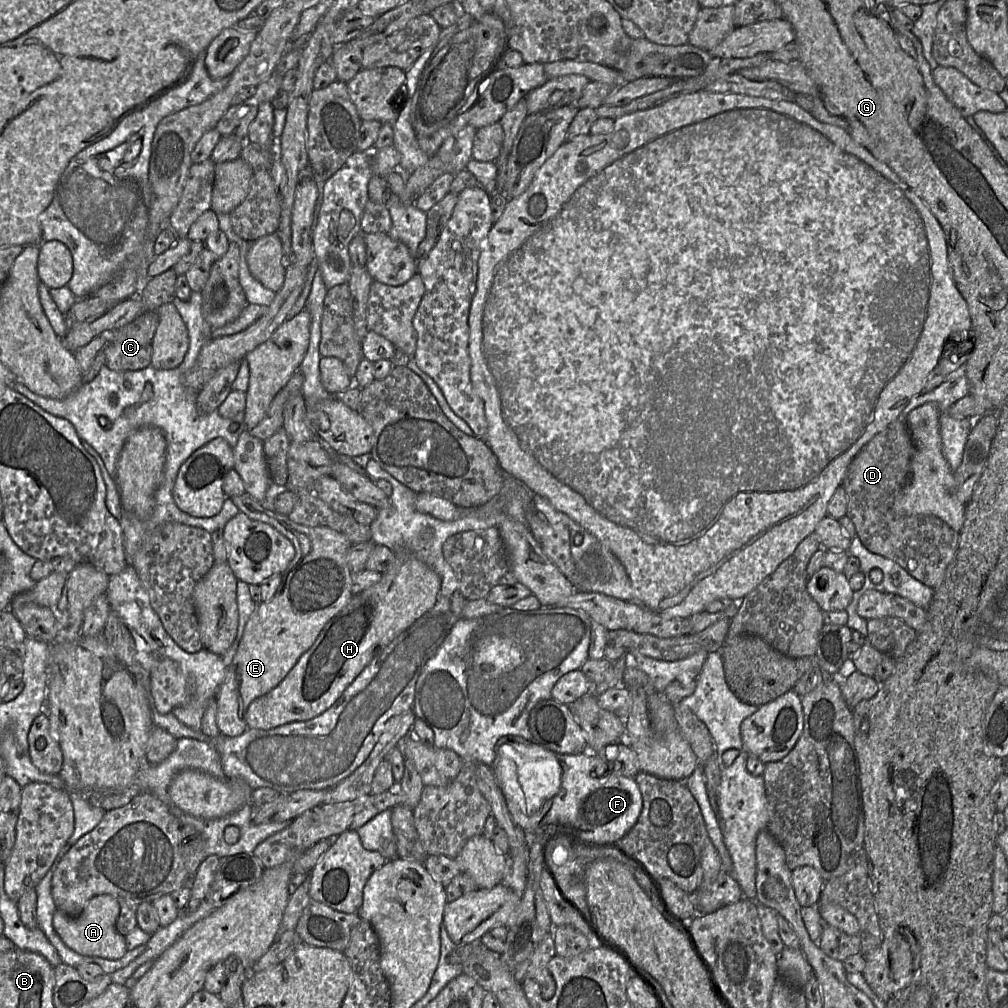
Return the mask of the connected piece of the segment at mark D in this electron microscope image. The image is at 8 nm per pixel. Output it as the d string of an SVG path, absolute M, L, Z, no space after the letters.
M904 418L892 422L868 442L851 462L842 484L847 495L846 516L853 522L856 535L867 550L893 560L915 579L935 590L942 584L947 567L957 552L959 533L936 516L900 516L893 511L896 496L909 480L914 452L914 443Z

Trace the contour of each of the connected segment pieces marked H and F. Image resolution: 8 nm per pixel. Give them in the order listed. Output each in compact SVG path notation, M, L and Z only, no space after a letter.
M397 552L395 561L387 567L385 572L383 572L381 580L373 586L368 587L362 590L360 593L354 595L349 603L326 623L314 644L299 658L295 666L289 671L286 677L270 692L259 698L256 698L250 703L245 714L248 728L268 730L290 722L310 720L322 714L338 700L345 689L355 680L355 678L363 671L363 669L372 661L376 655L378 655L399 634L411 626L417 619L423 616L435 605L440 595L440 588L441 578L432 568L411 554Z
M592 752L564 754L560 762L563 774L556 795L532 814L513 805L510 813L515 822L528 835L537 837L542 837L551 826L565 824L588 841L619 841L635 825L641 813L642 796L635 777L628 778L611 770L610 763Z

